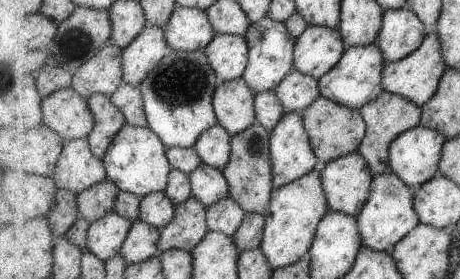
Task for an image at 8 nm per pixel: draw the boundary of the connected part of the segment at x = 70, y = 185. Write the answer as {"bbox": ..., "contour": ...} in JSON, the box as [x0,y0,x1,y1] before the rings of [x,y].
{"bbox":[53,137,107,195],"contour":[[[88,137],[68,140],[53,176],[59,189],[78,195],[107,180],[103,160],[92,154]]]}

